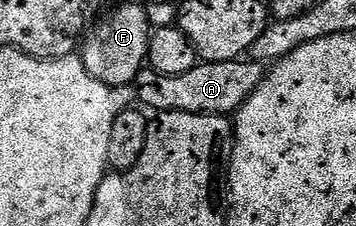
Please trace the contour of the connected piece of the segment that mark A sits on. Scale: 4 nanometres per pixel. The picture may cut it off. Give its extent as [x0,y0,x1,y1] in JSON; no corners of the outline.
[133,58,264,117]

